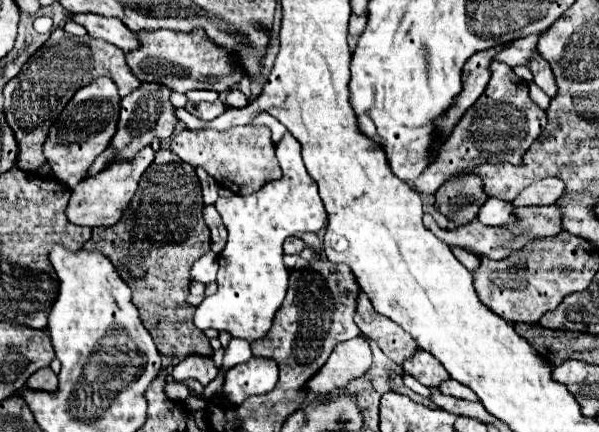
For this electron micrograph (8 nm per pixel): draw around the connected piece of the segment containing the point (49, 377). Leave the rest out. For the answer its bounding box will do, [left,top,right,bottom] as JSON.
[25,368,57,392]

